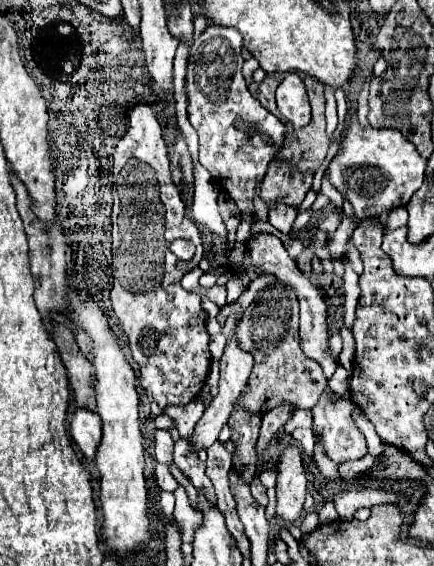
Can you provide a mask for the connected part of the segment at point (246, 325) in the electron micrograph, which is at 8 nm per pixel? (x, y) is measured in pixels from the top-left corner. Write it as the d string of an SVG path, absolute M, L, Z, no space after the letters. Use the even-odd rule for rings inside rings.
M276 281L262 289L252 307L242 313L238 337L242 347L254 355L254 369L238 405L256 413L266 413L282 403L290 403L294 409L312 409L316 405L328 379L320 365L306 357L300 347L298 297L292 287Z

